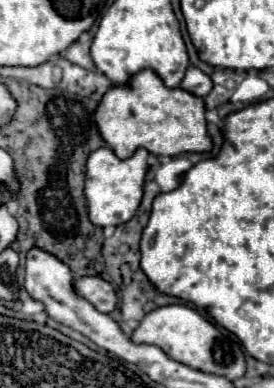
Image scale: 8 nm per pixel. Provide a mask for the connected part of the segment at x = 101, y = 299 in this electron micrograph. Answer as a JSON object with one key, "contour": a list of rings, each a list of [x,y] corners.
{"contour":[[[77,276],[73,280],[73,288],[81,298],[89,300],[103,314],[109,314],[117,304],[117,294],[115,294],[113,286],[109,282],[105,282],[103,278]]]}

